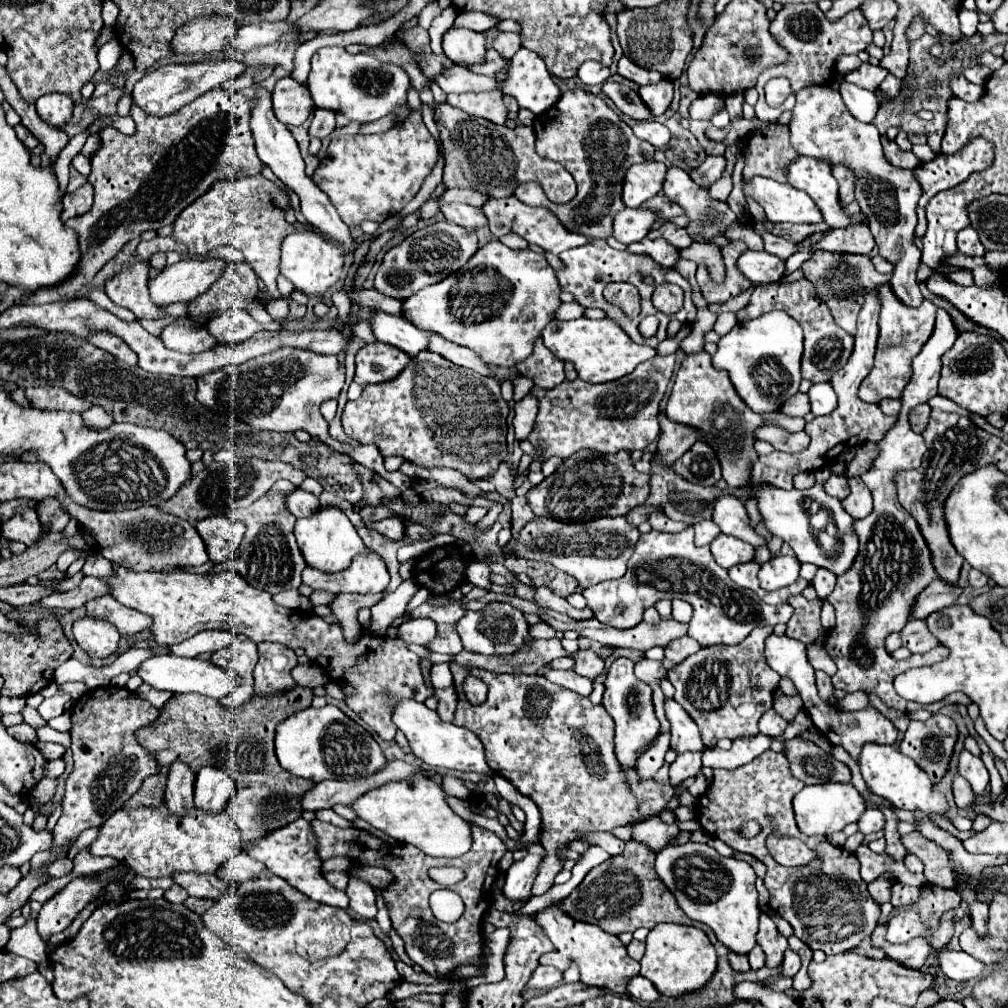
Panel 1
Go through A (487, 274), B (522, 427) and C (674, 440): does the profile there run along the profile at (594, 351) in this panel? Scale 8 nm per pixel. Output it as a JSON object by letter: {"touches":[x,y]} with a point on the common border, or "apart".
{"A":{"touches":[545,326]},"B":"apart","C":"apart"}

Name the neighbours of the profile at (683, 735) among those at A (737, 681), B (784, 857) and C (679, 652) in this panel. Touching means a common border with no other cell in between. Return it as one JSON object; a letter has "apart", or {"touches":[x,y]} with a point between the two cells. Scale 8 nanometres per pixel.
{"A":{"touches":[692,720]},"B":"apart","C":"apart"}

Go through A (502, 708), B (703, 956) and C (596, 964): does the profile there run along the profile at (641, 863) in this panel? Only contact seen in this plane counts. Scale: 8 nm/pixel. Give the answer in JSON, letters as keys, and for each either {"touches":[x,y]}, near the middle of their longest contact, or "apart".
{"A":{"touches":[644,845]},"B":{"touches":[673,923]},"C":{"touches":[585,922]}}

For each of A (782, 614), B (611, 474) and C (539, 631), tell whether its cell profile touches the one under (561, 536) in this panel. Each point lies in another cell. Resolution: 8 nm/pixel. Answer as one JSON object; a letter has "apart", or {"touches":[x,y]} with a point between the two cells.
{"A":{"touches":[623,574]},"B":{"touches":[579,522]},"C":"apart"}

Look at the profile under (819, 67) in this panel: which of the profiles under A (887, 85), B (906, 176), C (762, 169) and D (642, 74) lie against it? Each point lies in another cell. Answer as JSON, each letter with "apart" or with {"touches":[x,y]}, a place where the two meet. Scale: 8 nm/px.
{"A":"apart","B":{"touches":[803,88]},"C":{"touches":[765,121]},"D":"apart"}

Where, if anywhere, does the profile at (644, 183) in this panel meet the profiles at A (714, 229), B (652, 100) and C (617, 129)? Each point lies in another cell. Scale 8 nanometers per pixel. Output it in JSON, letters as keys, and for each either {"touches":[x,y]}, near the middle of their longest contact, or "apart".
{"A":{"touches":[664,179]},"B":"apart","C":{"touches":[623,179]}}

